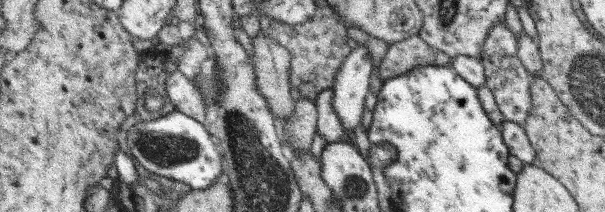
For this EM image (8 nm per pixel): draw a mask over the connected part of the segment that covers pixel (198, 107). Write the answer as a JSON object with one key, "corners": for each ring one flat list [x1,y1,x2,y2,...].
{"corners":[[177,70,167,78,165,84,166,96,176,111,190,115,200,122,206,120,206,108,208,106,204,101,200,87,196,87,192,79]]}

